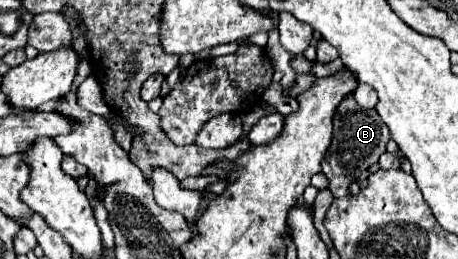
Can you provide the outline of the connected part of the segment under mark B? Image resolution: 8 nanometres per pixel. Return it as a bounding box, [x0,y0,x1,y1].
[322,95,390,199]

